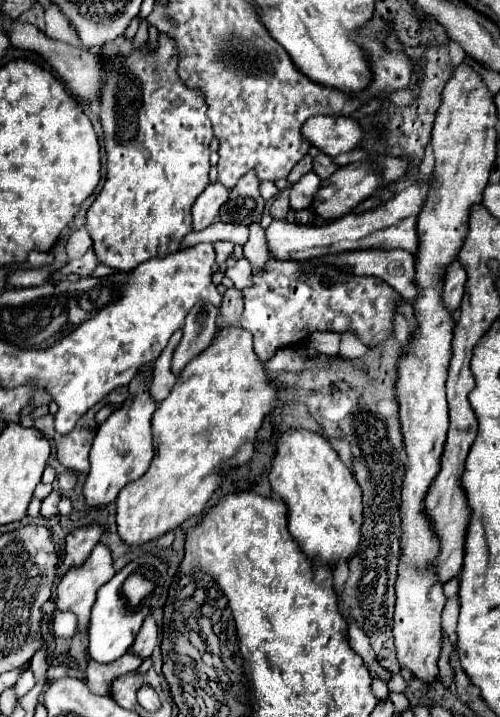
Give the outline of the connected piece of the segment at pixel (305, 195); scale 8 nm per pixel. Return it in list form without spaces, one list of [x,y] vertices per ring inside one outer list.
[[[315,171],[303,175],[303,177],[291,187],[291,201],[289,201],[291,209],[293,209],[293,211],[307,209],[307,207],[313,203],[315,195],[317,195],[317,187],[321,187],[321,179],[319,179],[319,175],[317,175]]]

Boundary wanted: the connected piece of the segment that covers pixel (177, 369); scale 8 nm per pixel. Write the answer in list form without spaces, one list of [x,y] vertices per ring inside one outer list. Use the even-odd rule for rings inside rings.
[[[197,303],[189,311],[183,327],[181,343],[171,359],[171,373],[179,375],[201,351],[205,351],[217,335],[217,309],[211,303]]]

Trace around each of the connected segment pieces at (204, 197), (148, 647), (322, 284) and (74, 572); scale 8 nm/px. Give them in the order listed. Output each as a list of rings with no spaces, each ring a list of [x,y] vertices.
[[[211,181],[193,205],[193,229],[203,229],[211,221],[215,221],[219,207],[227,201],[227,195],[229,189],[225,189],[225,185],[221,185],[219,181]]]
[[[149,615],[149,619],[145,619],[145,627],[141,627],[141,631],[137,633],[137,643],[133,643],[131,651],[137,653],[141,659],[145,659],[153,653],[157,645],[159,645],[159,627],[157,621]]]
[[[269,255],[263,269],[253,269],[253,285],[243,289],[243,323],[253,333],[253,345],[259,359],[269,361],[277,349],[303,343],[315,331],[353,333],[367,347],[385,343],[395,329],[397,303],[403,299],[381,279],[335,271],[333,265],[315,265],[301,261],[283,261]]]
[[[97,543],[81,567],[69,567],[57,587],[57,609],[73,611],[79,619],[79,631],[85,633],[89,625],[91,607],[97,589],[115,575],[113,557],[105,543]]]

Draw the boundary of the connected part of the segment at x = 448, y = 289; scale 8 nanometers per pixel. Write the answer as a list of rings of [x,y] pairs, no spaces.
[[[453,261],[445,273],[445,285],[443,285],[443,293],[441,293],[441,299],[450,313],[454,313],[460,306],[465,281],[467,281],[465,269],[457,261]]]

